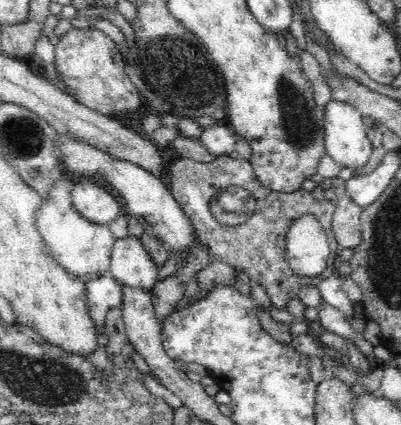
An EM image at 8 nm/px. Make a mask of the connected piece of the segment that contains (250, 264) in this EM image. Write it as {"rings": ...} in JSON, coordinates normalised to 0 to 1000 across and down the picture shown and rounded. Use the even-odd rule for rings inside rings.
{"rings":[[[571,365],[539,367],[526,384],[496,384],[456,367],[421,379],[416,431],[431,468],[459,489],[461,506],[479,518],[489,536],[489,553],[524,581],[524,595],[549,605],[559,619],[606,633],[626,661],[656,671],[673,704],[673,713],[691,727],[713,727],[716,713],[741,699],[748,675],[793,666],[838,642],[848,584],[830,553],[828,515],[838,494],[838,478],[828,473],[786,473],[781,456],[761,445],[741,445],[736,454],[696,454],[673,449],[643,428],[641,409],[621,376],[601,369],[576,372]],[[606,440],[638,464],[638,489],[626,511],[596,529],[564,532],[536,515],[524,494],[531,459],[559,442]],[[758,501],[791,508],[815,551],[825,600],[813,631],[786,652],[761,652],[731,642],[713,602],[713,548],[726,527]]]}

